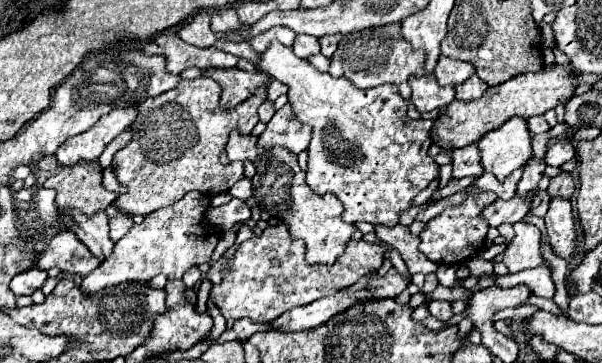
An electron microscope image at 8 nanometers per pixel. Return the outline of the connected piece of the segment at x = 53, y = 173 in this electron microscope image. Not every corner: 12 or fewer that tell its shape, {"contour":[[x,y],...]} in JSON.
{"contour":[[43,156],[45,186],[57,192],[57,208],[87,216],[119,196],[101,182],[99,162],[61,166]]}

